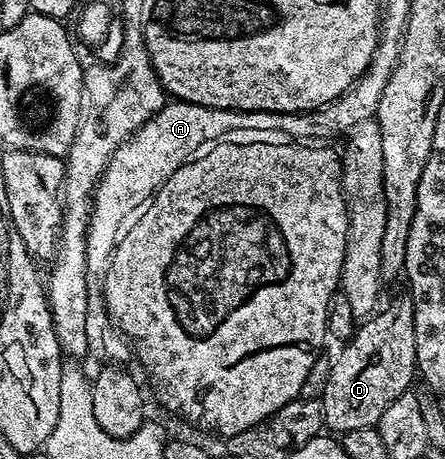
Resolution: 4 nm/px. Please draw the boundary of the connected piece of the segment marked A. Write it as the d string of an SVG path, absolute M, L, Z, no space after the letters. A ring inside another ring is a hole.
M185 100L165 103L164 108L146 121L126 143L118 145L96 186L86 234L86 342L91 359L116 362L119 361L116 360L119 356L124 356L127 352L129 355L130 352L129 341L119 328L113 326L112 318L108 315L102 287L112 249L116 247L117 239L125 227L124 219L143 209L156 195L156 189L170 178L170 174L187 164L205 145L223 141L227 132L236 130L256 132L252 134L280 132L296 140L328 140L346 134L343 128L320 128L320 124L316 124L316 111L238 112L233 108L207 108L187 104Z

